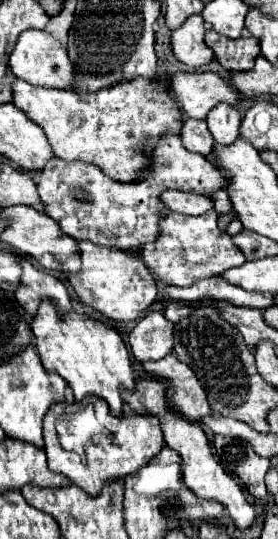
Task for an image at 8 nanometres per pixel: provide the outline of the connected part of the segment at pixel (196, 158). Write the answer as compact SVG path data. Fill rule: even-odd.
M166 135L160 139L156 151L152 153L152 173L140 183L118 183L112 181L94 165L66 163L62 159L54 159L40 173L38 193L44 203L44 213L54 221L58 221L62 231L66 231L66 235L78 241L92 241L96 245L136 251L136 247L142 247L150 243L150 239L158 237L158 221L162 221L170 213L170 209L160 201L162 191L176 189L206 195L212 197L218 215L236 213L224 187L226 187L226 175L222 175L218 167L214 167L206 157L188 151L182 145L180 137ZM78 189L90 193L92 201L84 203L76 201L70 193Z

